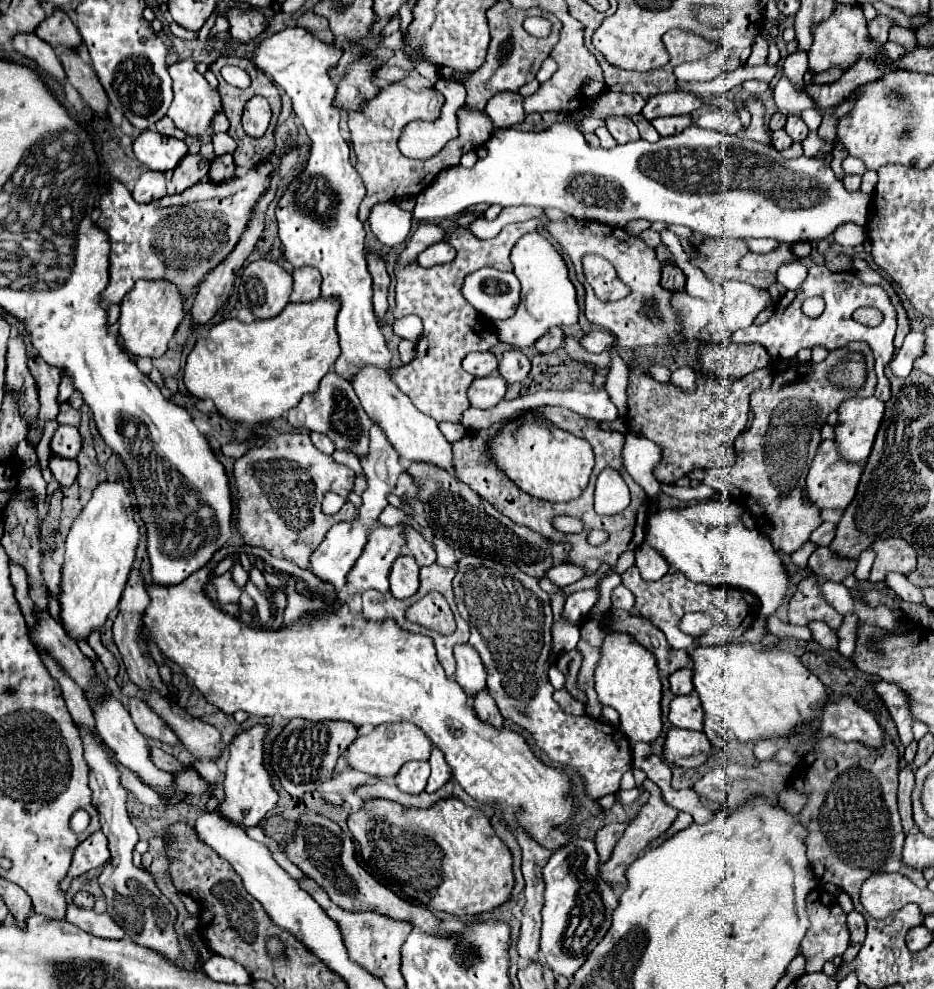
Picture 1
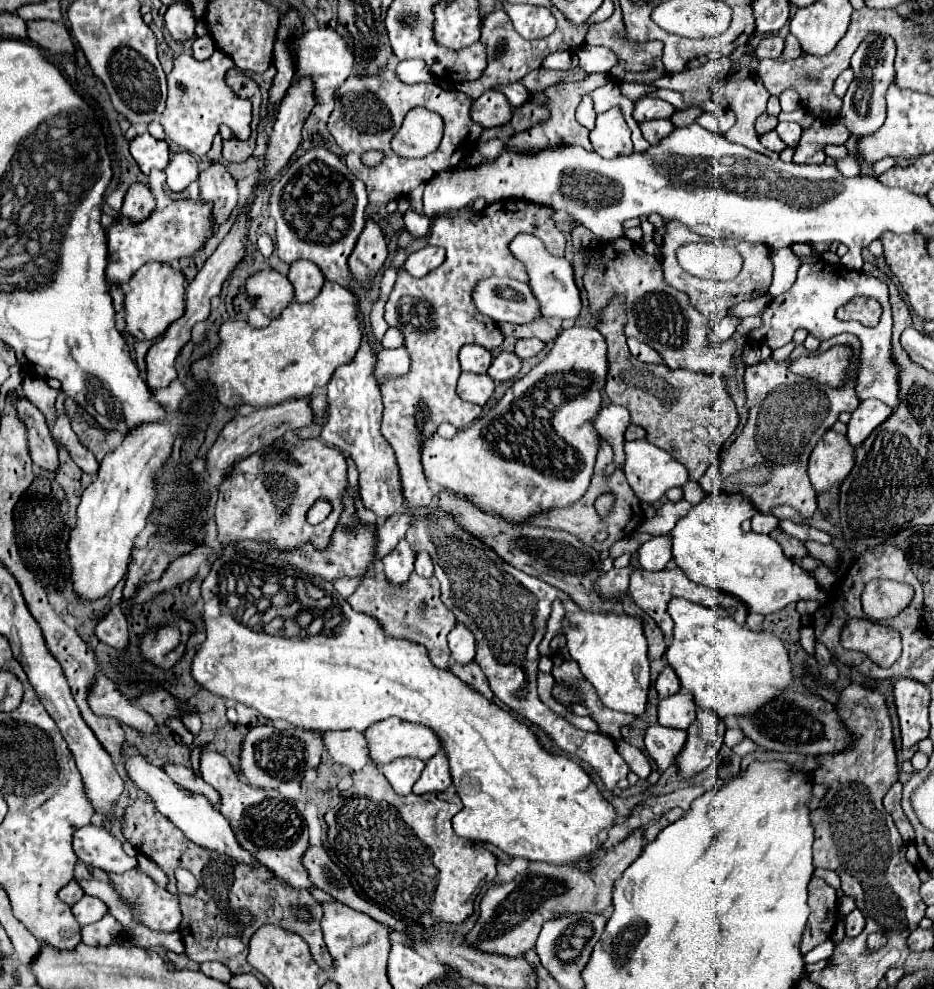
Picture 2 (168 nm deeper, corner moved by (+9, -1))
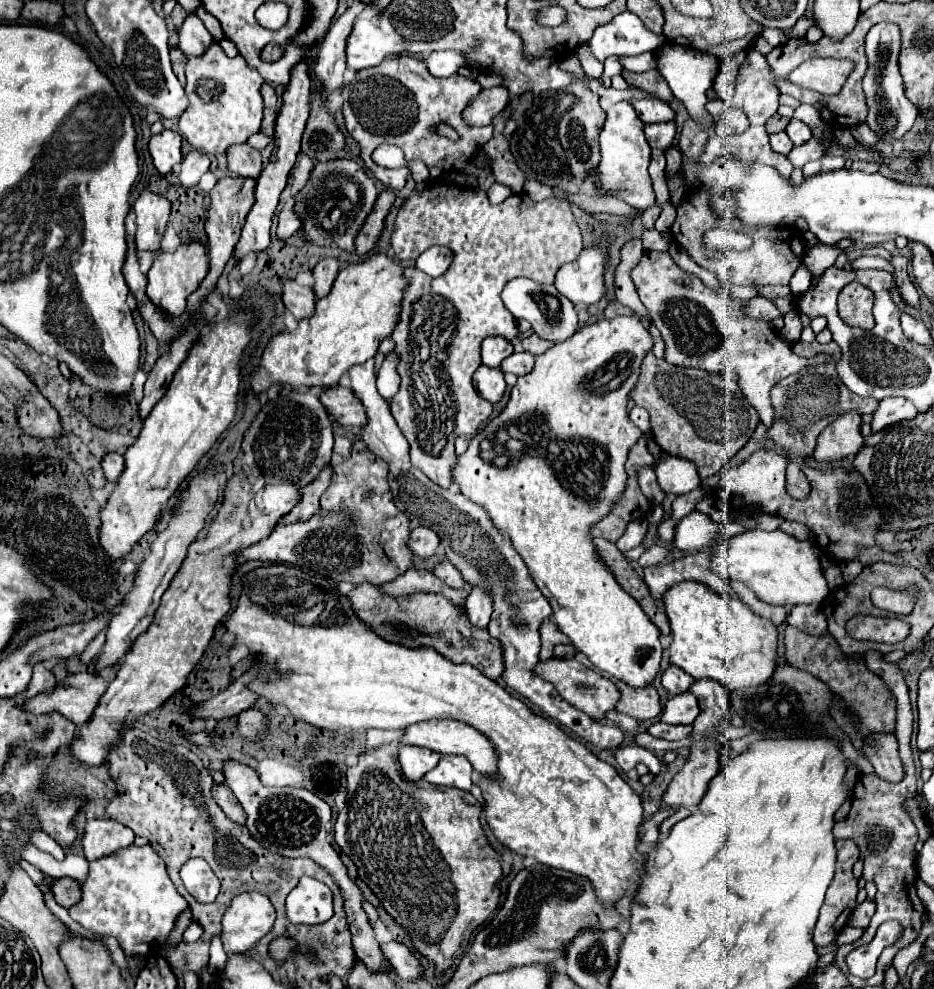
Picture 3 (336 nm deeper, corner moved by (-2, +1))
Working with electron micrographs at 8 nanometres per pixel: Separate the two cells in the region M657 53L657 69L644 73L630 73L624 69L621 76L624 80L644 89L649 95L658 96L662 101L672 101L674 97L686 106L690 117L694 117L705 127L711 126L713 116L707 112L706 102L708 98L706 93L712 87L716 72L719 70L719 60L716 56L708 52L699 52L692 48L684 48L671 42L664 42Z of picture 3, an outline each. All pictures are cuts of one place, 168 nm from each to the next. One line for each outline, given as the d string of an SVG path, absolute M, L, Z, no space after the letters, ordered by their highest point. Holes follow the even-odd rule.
M664 42L657 53L657 69L660 71L660 75L664 77L664 80L668 83L673 97L686 106L686 110L690 117L694 117L705 127L711 126L713 116L707 112L706 102L708 98L706 93L712 87L716 72L719 70L719 60L716 56L708 52L699 52L699 50L693 50L692 48L684 48L671 42Z
M624 69L621 76L623 76L624 80L630 82L631 85L644 89L649 95L658 96L657 98L666 101L666 103L674 98L668 83L660 75L658 69L644 73L630 73Z

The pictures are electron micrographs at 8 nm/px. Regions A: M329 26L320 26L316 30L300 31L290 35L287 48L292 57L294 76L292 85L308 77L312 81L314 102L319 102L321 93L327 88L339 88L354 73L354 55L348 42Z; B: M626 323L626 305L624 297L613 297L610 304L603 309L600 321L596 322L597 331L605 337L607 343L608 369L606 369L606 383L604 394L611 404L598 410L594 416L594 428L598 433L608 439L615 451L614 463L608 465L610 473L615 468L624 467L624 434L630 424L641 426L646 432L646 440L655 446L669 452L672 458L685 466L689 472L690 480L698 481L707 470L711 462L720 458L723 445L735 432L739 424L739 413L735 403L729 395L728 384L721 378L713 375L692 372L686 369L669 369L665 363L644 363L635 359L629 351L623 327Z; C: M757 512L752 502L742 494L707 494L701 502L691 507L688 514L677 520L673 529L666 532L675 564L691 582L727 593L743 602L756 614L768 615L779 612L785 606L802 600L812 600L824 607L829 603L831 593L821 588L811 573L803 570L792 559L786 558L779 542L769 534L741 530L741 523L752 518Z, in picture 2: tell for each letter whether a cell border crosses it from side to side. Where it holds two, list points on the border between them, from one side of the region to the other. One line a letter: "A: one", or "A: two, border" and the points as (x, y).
A: one
B: two, border (611, 403), (622, 405), (629, 413), (631, 423)
C: one

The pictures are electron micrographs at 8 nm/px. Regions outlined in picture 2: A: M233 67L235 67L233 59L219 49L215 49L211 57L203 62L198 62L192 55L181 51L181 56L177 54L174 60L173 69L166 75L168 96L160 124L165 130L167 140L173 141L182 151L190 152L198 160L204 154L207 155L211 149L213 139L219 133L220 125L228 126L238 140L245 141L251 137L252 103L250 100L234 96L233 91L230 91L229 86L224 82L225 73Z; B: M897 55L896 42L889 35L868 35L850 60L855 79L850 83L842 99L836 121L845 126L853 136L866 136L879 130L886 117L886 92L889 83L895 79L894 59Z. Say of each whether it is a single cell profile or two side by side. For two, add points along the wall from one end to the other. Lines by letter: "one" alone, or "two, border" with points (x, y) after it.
A: one
B: one

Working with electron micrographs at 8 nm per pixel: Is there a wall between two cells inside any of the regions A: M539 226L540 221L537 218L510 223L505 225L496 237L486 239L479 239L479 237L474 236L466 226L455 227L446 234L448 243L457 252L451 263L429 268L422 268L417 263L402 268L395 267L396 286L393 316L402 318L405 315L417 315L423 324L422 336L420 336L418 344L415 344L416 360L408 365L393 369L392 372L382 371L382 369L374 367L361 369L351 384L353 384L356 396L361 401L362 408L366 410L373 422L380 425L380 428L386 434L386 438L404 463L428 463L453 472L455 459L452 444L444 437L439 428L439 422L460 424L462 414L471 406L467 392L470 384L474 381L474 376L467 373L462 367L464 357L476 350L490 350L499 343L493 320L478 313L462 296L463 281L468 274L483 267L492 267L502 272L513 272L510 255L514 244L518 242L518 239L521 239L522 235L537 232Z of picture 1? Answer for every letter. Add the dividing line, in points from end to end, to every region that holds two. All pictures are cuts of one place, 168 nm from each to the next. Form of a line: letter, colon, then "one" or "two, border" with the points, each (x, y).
A: two, border (391, 372), (391, 381), (419, 409), (439, 421)

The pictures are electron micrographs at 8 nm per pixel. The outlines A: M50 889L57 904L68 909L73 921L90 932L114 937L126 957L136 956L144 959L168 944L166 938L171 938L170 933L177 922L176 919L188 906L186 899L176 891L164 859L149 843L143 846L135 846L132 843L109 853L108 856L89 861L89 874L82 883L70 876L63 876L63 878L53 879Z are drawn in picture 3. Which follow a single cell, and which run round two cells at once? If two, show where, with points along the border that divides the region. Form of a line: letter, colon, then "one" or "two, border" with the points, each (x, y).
A: two, border (81, 883), (80, 897), (68, 909)

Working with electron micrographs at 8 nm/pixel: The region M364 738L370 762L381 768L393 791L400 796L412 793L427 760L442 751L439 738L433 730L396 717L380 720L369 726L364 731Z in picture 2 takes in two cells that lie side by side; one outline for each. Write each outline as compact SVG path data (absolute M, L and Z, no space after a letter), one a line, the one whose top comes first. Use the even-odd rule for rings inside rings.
M396 717L380 720L380 722L369 726L364 731L364 738L370 762L380 768L405 757L417 758L423 763L427 763L427 760L442 751L439 738L433 733L433 730Z
M405 757L390 762L389 765L382 767L381 771L396 794L407 796L412 793L413 786L419 780L424 766L422 760Z

